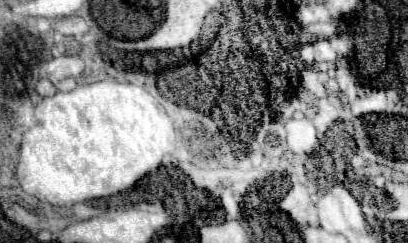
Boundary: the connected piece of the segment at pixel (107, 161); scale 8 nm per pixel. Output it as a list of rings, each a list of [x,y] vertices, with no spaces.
[[[116,80],[80,84],[72,92],[58,92],[54,96],[42,98],[42,102],[34,108],[34,116],[36,124],[22,132],[21,157],[16,176],[26,194],[50,206],[72,208],[74,204],[102,196],[116,196],[132,188],[144,174],[162,164],[174,138],[172,118],[154,96],[150,96],[140,86]]]

